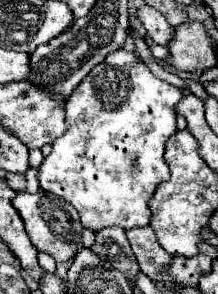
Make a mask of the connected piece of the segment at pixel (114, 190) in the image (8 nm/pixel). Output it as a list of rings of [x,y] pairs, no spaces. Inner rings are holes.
[[[125,49],[113,51],[103,63],[95,65],[95,69],[97,73],[89,73],[65,105],[69,129],[53,143],[53,151],[39,167],[39,185],[71,203],[79,211],[83,227],[91,231],[101,231],[105,227],[145,227],[151,219],[147,201],[155,187],[169,179],[163,153],[167,139],[177,131],[175,105],[183,97],[183,91],[157,79],[135,53]]]

